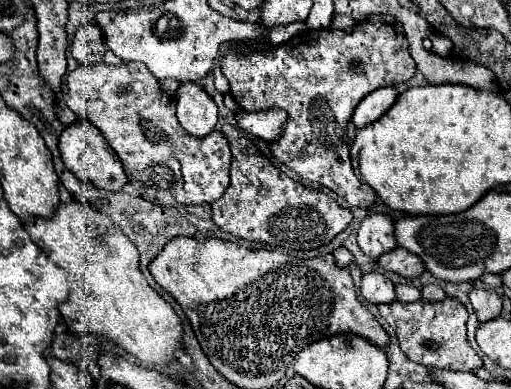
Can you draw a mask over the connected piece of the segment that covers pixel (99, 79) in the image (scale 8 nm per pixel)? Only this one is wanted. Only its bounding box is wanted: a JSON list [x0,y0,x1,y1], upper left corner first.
[67,63,231,205]

